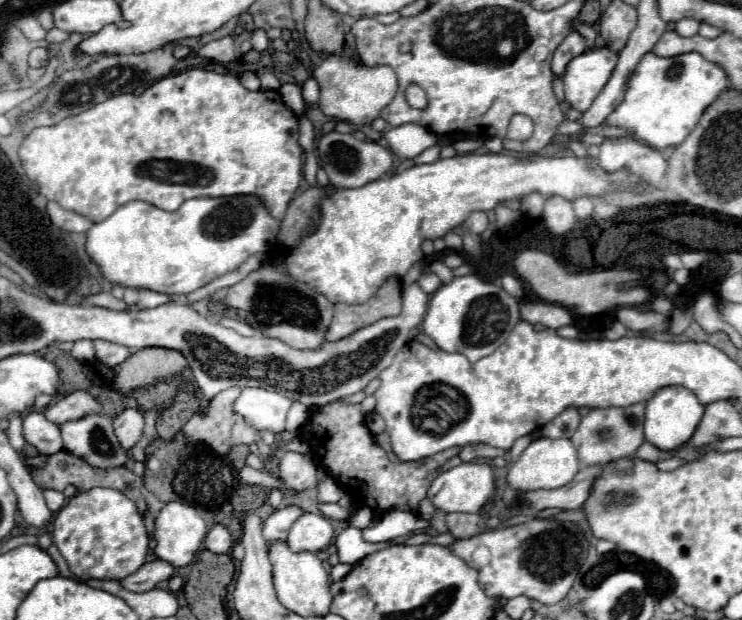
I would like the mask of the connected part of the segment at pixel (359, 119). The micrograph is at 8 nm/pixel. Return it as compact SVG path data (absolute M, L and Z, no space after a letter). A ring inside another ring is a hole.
M345 48L345 54L341 58L327 56L311 72L311 78L315 78L321 88L319 110L333 120L343 120L353 126L369 126L375 118L379 118L381 110L397 94L397 78L389 66L375 66L375 68L357 66L351 60L349 48Z

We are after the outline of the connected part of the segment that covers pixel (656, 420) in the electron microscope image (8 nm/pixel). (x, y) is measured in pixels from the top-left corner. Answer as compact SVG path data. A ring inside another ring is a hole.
M681 386L661 388L645 404L645 440L659 448L661 452L675 452L691 440L693 432L697 430L697 424L701 422L703 412L705 406L697 400L693 392L689 392L689 388Z

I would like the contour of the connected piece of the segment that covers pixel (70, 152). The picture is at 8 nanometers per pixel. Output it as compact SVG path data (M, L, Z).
M201 68L167 76L147 88L141 96L113 96L55 126L35 128L25 136L19 148L21 166L27 178L39 188L39 194L91 222L105 220L129 200L143 200L161 210L177 210L191 198L237 194L257 196L275 220L283 220L285 210L301 184L301 156L299 120L283 104L279 92L251 92L233 74Z

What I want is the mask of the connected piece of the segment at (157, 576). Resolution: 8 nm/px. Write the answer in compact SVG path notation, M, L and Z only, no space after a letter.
M163 560L145 562L137 572L129 574L125 580L119 580L119 584L131 592L147 592L155 588L161 580L169 580L173 576L173 566Z

